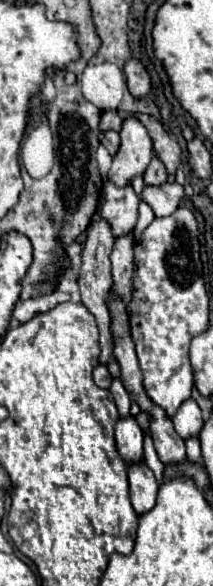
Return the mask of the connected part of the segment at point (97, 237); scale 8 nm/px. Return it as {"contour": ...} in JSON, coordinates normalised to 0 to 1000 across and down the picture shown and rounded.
{"contour":[[[488,372],[432,375],[432,389],[413,392],[413,403],[394,410],[385,423],[385,454],[366,461],[366,485],[376,485],[376,502],[385,502],[385,519],[404,529],[441,539],[460,563],[469,563],[469,618],[498,621],[526,608],[526,573],[516,573],[516,536],[498,526],[498,505],[526,491],[526,464],[516,464],[516,430],[535,420],[535,403],[526,389]]]}

